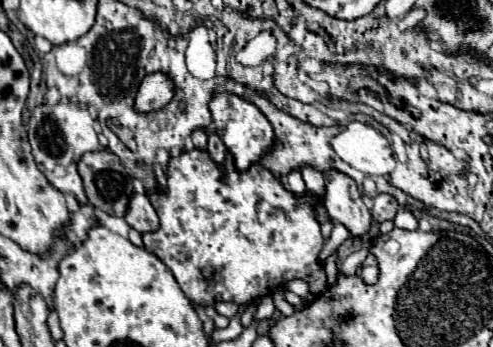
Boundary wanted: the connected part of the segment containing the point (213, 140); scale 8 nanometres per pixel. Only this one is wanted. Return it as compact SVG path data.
M209 131L207 153L211 155L211 159L213 159L219 167L223 167L223 163L225 163L225 147L223 147L223 141L219 139L219 135L215 135L215 131Z

